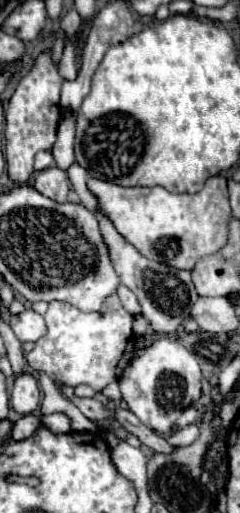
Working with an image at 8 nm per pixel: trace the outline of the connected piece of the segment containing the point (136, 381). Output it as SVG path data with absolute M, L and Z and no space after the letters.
M161 337L153 341L151 347L141 357L133 357L129 361L123 375L119 377L119 389L121 389L123 401L129 405L129 411L137 415L143 425L151 427L157 433L169 433L173 423L183 413L183 409L191 407L201 397L201 369L199 369L197 357L189 349L185 349L177 339Z

